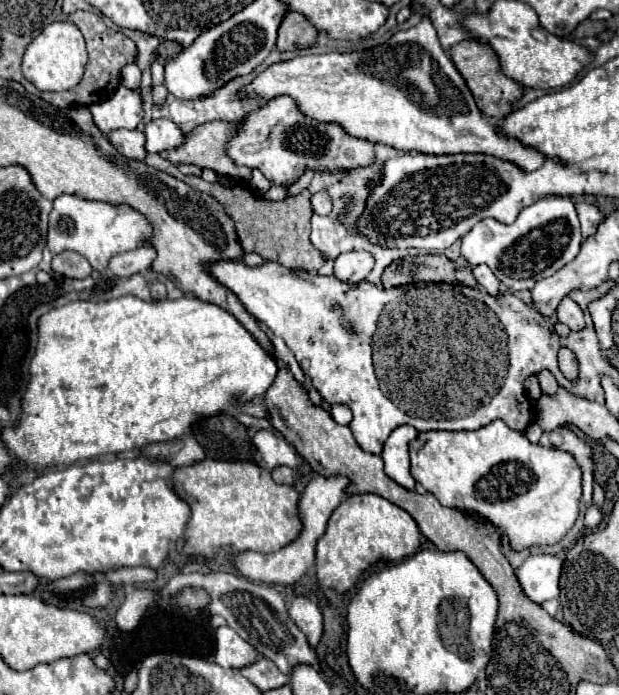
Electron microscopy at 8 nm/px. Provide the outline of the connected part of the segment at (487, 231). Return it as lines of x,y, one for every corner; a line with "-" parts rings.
541,197
529,207
525,207
515,223
503,225
495,219
479,221
461,243
461,255
471,263
485,263
499,281
509,289
533,289
533,285
557,273
563,265
573,261
581,245
581,227
569,197

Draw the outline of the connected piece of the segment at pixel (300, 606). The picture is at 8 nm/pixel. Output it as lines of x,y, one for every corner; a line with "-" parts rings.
295,597
289,607
289,615
295,621
295,625
303,631
309,645
315,649
323,635
323,615
317,603
313,603
307,597

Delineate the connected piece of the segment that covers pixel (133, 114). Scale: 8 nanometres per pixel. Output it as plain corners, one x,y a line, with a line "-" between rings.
119,87
107,101
89,105
95,127
109,135
113,129
135,129
143,119
141,93
127,87

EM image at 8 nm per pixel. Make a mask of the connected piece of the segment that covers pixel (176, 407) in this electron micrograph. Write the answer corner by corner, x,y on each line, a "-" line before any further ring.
125,295
111,301
71,301
63,307
55,307
39,317
37,321
37,345
35,355
29,367
29,383
25,395
21,397
21,417
15,427
3,427
1,439
13,455
13,463
9,475
21,475
23,471
43,471
51,467
67,467
77,461
97,459
105,455
117,455
121,451
141,449
155,441
167,441
173,437
181,437
181,433
189,433
189,425
197,421
197,417
209,417
217,413
225,413
233,401
233,393
241,393
243,401
263,397
267,387
273,383
277,373
275,359
267,355
261,345
251,337
251,333
225,309
215,303
205,303
197,297
181,297
181,299
159,299
159,301
141,301
133,295

